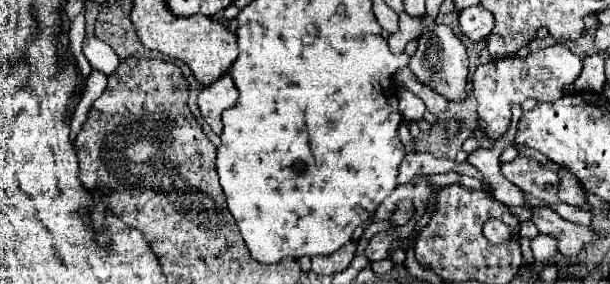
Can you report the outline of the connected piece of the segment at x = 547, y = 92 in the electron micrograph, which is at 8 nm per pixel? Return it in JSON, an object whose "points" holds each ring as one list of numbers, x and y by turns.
{"points":[[553,45,541,51,529,53,529,57,505,57,493,59,485,65,479,65,473,75,473,95,479,103,477,107,477,127,485,137,497,141,505,135,511,123,511,105,523,103,529,97,537,101,557,101,563,95,563,87,571,85,581,75,583,63,563,45]]}

